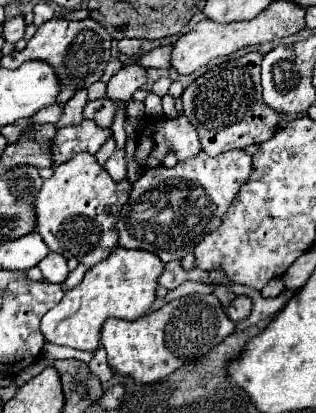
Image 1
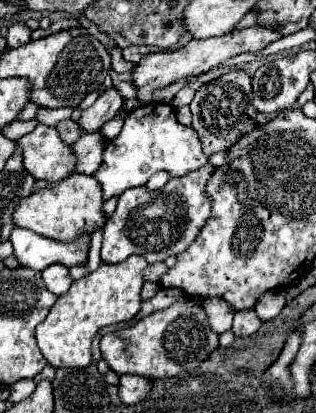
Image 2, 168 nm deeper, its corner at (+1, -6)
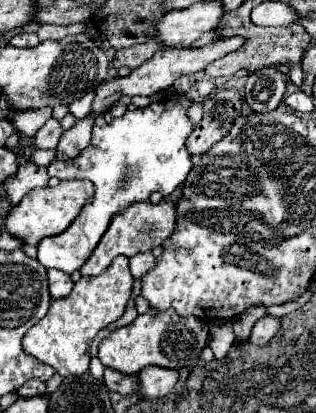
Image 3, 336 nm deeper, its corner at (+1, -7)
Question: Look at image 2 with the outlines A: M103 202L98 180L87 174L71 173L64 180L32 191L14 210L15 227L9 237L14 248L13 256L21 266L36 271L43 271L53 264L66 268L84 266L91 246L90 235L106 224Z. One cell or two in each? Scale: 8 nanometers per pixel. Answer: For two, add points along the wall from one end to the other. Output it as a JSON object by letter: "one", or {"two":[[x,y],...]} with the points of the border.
{"A":{"two":[[15,227],[24,227],[45,237],[64,241],[70,241],[84,233],[89,235]]}}

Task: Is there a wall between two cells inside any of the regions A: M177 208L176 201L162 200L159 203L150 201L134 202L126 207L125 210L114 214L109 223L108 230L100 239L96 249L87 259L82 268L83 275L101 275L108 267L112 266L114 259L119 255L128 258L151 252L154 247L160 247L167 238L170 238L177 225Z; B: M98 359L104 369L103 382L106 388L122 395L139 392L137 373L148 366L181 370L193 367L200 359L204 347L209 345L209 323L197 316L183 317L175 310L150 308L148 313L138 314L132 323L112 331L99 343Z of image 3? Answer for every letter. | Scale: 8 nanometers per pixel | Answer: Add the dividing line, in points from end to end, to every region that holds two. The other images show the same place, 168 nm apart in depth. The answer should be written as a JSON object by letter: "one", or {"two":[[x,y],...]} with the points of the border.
{"A":"one","B":{"two":[[106,368],[109,366],[126,374],[136,374]]}}

